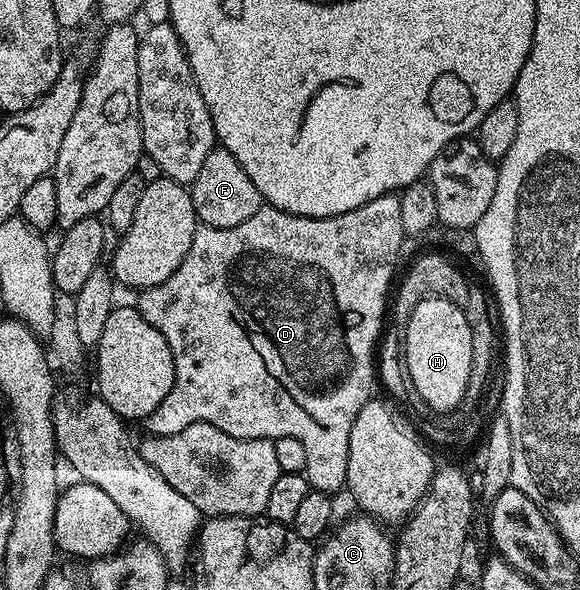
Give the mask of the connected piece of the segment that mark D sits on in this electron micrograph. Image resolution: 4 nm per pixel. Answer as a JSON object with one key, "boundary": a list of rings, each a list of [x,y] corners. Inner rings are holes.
{"boundary":[[[385,193],[382,197],[335,217],[301,217],[274,205],[263,204],[256,215],[252,215],[252,219],[244,219],[244,223],[236,227],[217,229],[199,224],[196,235],[192,235],[192,247],[188,247],[188,255],[184,255],[184,263],[180,263],[180,267],[176,267],[176,271],[168,275],[164,283],[137,294],[136,308],[140,315],[144,315],[144,319],[148,319],[148,323],[152,323],[160,335],[164,335],[174,356],[172,391],[168,391],[168,395],[164,395],[164,403],[160,403],[160,407],[156,407],[156,411],[145,418],[145,432],[163,437],[184,431],[184,427],[192,427],[196,423],[208,423],[241,441],[261,439],[261,433],[290,433],[288,439],[300,439],[304,443],[311,490],[337,494],[337,489],[341,490],[345,486],[348,475],[348,443],[352,425],[356,423],[356,415],[360,415],[364,403],[375,396],[376,346],[383,336],[384,322],[388,317],[388,298],[396,281],[394,268],[402,253],[402,241],[404,234],[400,223],[400,196],[392,193]]]}

